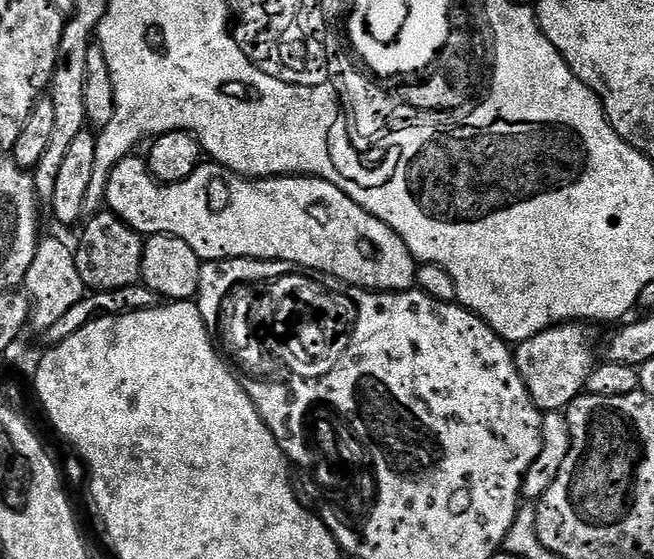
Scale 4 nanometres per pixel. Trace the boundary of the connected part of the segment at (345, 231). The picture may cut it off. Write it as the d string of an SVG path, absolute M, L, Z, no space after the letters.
M139 155L124 159L114 171L113 181L120 183L118 215L135 232L145 237L175 236L186 242L201 261L209 260L285 260L301 268L325 272L336 280L343 280L353 288L370 292L406 292L417 287L418 261L406 242L394 229L376 216L358 206L338 186L317 176L277 176L275 178L249 178L231 172L215 162L201 163L199 168L177 184L161 186L156 183L148 165Z

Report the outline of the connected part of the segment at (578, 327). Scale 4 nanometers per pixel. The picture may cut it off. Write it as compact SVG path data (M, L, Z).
M580 322L553 324L543 332L529 335L529 340L522 341L520 345L515 345L514 355L518 370L522 374L522 382L526 382L526 390L534 403L540 407L541 413L559 412L567 409L571 400L585 391L592 369L598 363L596 336L588 328L591 327Z

